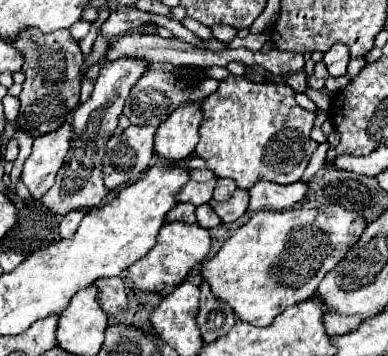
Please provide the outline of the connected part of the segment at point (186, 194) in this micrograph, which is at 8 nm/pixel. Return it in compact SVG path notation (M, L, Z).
M216 179L212 181L206 181L206 183L196 183L196 181L188 181L180 193L178 193L178 201L190 201L194 205L200 205L200 203L208 203L212 199L212 191L214 191L214 185L216 185Z

